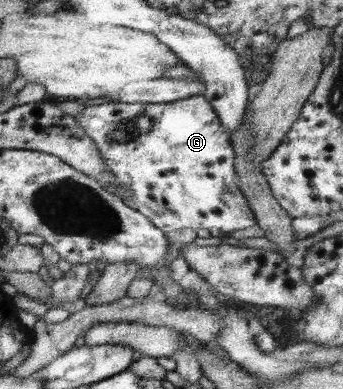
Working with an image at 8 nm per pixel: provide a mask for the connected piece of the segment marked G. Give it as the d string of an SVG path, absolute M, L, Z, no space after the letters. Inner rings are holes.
M202 93L173 103L109 102L87 106L74 119L99 149L106 171L116 178L114 183L132 194L129 204L132 209L147 216L166 235L191 228L206 229L212 237L224 238L256 223L254 213L238 189L229 129L221 125L217 112Z

